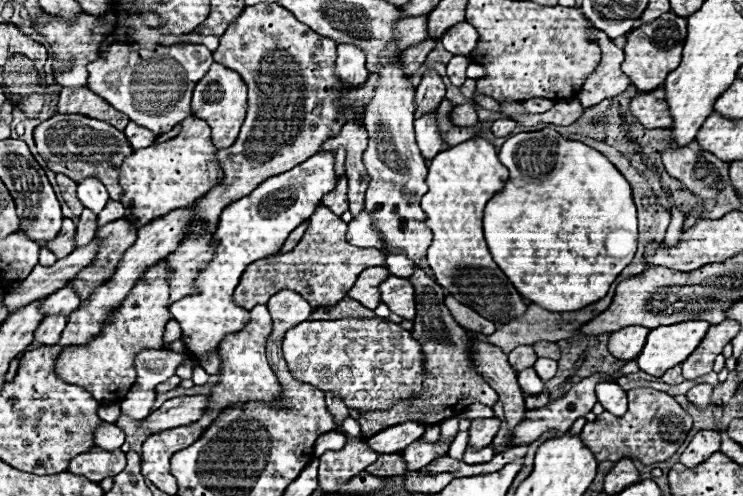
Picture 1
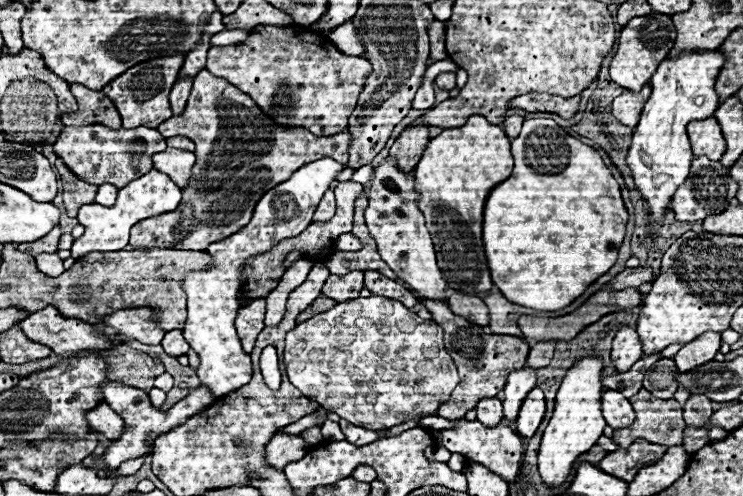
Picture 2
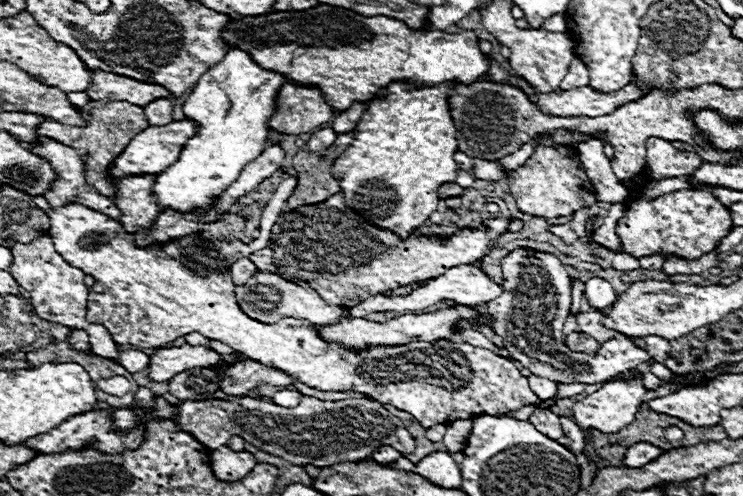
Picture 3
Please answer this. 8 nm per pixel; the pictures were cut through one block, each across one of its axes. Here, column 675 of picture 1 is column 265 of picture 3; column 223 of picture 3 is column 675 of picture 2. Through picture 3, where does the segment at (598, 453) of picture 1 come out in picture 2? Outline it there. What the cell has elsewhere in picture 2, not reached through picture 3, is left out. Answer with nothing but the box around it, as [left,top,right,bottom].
[614,388,686,448]

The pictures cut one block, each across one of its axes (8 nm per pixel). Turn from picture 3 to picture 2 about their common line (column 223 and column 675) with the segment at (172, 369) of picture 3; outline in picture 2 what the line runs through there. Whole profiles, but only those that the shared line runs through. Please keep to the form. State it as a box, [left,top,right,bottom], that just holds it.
[674,332,722,370]

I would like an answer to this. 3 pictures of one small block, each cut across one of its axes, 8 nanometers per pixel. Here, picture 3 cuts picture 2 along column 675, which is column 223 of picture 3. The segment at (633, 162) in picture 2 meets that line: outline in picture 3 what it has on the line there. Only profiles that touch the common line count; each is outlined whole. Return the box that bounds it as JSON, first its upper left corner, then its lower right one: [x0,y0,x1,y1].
[152,50,284,212]

